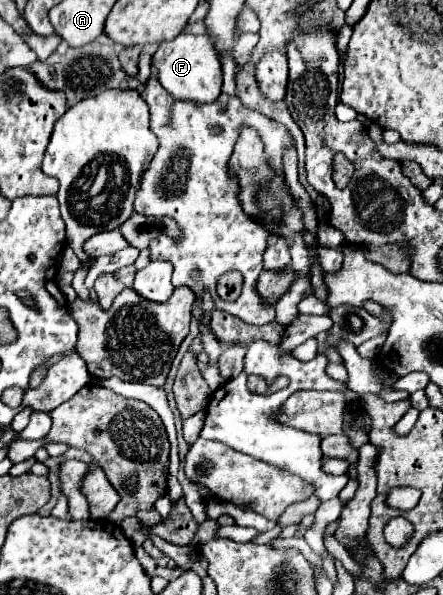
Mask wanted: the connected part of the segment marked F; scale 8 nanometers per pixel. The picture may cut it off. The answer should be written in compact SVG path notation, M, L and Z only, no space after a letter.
M179 34L175 40L161 42L153 54L153 68L161 86L177 100L209 104L215 102L221 94L223 72L221 72L221 54L217 50L215 38L211 36L193 36Z

